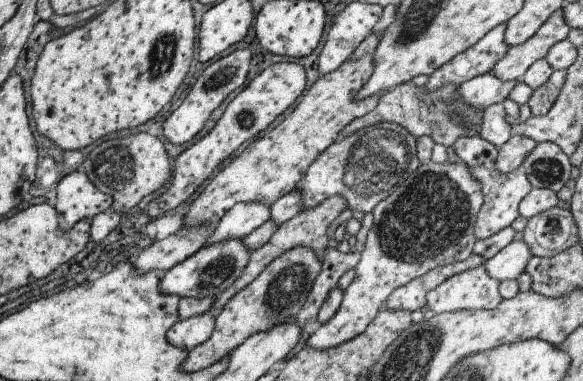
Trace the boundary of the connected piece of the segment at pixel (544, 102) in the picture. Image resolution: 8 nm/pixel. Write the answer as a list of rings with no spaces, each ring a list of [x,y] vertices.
[[[567,69],[554,71],[548,82],[533,89],[532,96],[527,104],[531,110],[532,117],[541,117],[549,112],[555,105],[556,99],[561,95],[567,77]]]

